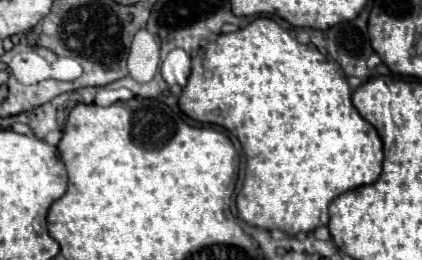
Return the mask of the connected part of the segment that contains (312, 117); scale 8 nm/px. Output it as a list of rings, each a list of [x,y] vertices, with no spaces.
[[[256,18],[246,28],[232,32],[232,34],[220,34],[214,42],[208,42],[206,48],[200,50],[198,56],[192,60],[192,74],[180,94],[180,110],[186,116],[190,116],[192,120],[206,122],[206,124],[218,124],[218,126],[226,128],[228,132],[232,132],[234,136],[238,136],[238,140],[244,148],[244,154],[246,154],[246,178],[244,178],[242,192],[238,194],[238,200],[236,200],[238,218],[252,226],[258,226],[262,230],[282,230],[290,236],[296,236],[298,232],[308,234],[320,226],[326,226],[328,224],[328,204],[336,196],[340,196],[352,188],[358,188],[364,184],[374,184],[382,170],[382,160],[384,160],[382,140],[380,140],[376,128],[370,122],[366,122],[354,108],[352,90],[350,90],[346,78],[340,74],[338,66],[332,60],[328,60],[324,54],[320,54],[314,44],[300,44],[284,28],[280,28],[272,18]]]

